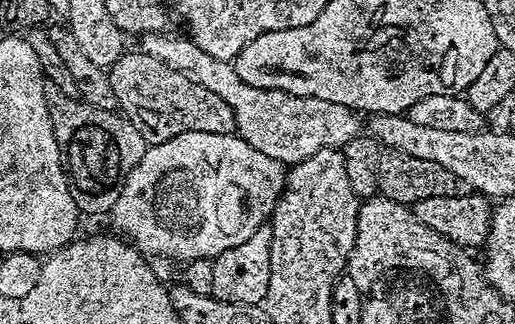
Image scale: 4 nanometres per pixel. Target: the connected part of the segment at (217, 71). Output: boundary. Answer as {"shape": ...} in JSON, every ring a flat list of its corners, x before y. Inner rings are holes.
{"shape":[[205,53,198,57,198,63,194,63,194,67,188,71,190,80,218,95,218,99,232,108,234,129,241,140,254,151,260,151,262,155,269,157,272,162,284,167,292,166,292,149,298,147,298,139,292,137,292,109,268,109,268,95,272,95,272,89,259,89,242,83,229,62,216,61]]}

